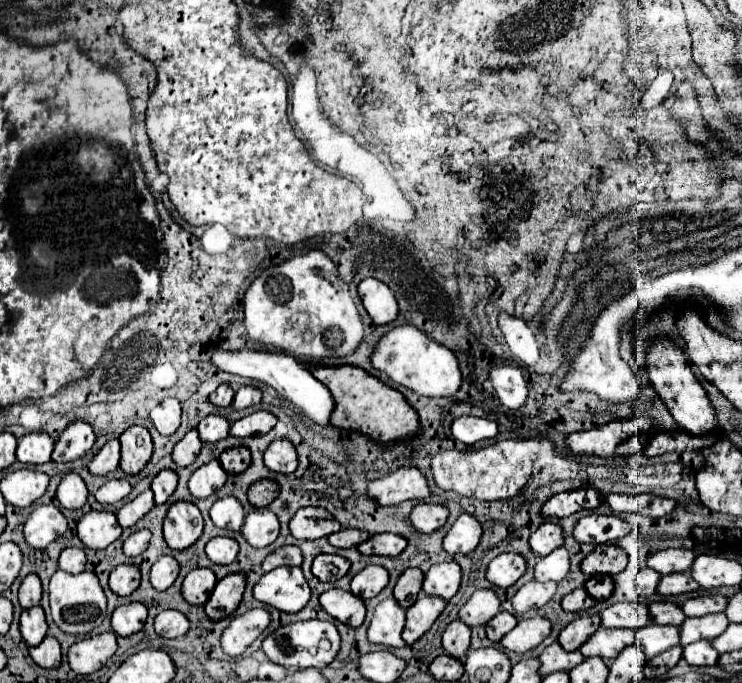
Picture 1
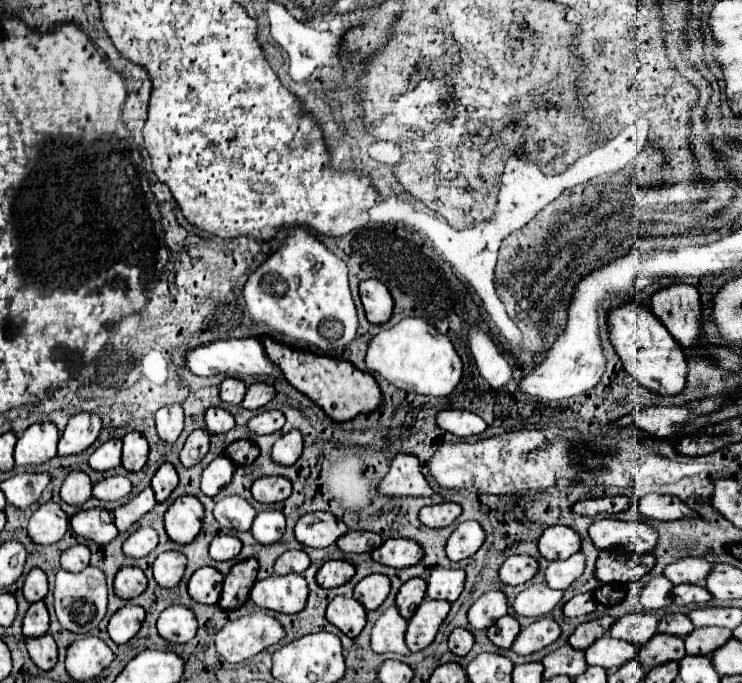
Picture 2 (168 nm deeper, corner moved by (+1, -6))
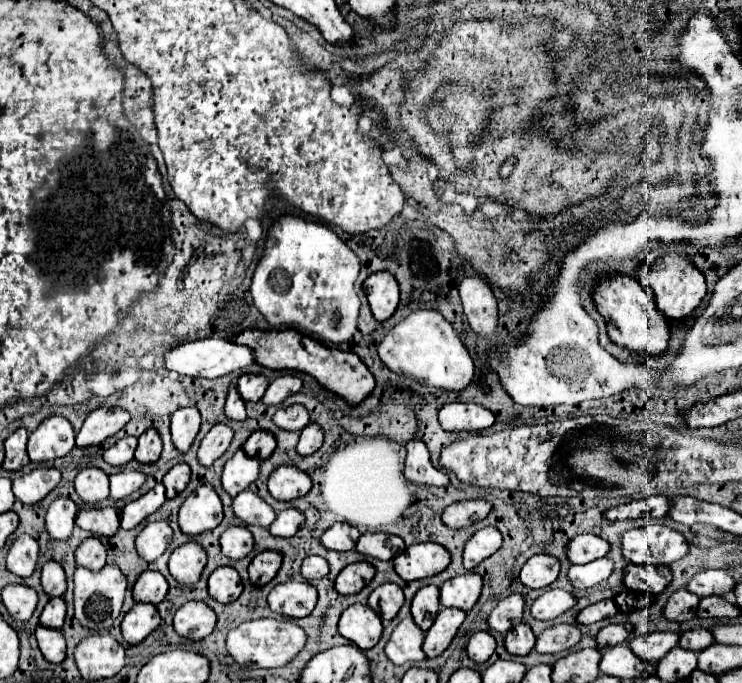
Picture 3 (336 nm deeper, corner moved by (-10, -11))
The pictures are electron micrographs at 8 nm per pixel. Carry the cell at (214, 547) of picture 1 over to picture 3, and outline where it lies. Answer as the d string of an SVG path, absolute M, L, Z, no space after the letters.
M228 527L220 537L222 553L230 559L246 557L252 551L252 545L254 545L254 537L248 531L248 527Z

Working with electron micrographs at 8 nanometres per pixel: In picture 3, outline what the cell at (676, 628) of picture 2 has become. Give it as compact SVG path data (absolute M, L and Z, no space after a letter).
M692 629L682 633L680 647L690 649L690 651L702 651L714 643L714 635L708 629Z

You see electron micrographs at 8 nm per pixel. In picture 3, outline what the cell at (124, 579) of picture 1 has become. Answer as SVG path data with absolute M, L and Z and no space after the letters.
M144 571L138 577L134 591L132 591L134 601L142 601L142 603L146 601L146 603L154 603L154 605L162 603L166 593L168 593L168 581L158 571Z

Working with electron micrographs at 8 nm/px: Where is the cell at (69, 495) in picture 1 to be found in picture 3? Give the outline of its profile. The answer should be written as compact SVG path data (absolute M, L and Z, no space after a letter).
M86 467L76 475L74 481L76 493L86 501L86 503L96 503L102 501L110 495L108 491L108 475L102 469L96 467Z

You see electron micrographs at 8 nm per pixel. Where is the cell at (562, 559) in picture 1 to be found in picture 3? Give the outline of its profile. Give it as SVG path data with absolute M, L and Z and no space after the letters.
M604 557L592 563L584 563L584 565L572 565L568 571L568 577L576 589L590 589L598 585L600 581L608 579L612 571L614 571L614 561Z

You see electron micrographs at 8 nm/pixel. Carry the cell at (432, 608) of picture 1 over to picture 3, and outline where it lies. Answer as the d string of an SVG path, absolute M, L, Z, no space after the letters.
M442 609L426 633L424 639L424 653L426 657L438 657L446 651L446 647L452 643L458 627L462 625L466 613L460 609Z

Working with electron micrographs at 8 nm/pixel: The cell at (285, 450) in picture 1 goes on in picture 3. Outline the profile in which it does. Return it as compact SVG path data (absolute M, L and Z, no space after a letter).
M308 423L308 427L302 429L296 449L300 455L312 455L322 447L322 443L324 443L324 429L318 423Z

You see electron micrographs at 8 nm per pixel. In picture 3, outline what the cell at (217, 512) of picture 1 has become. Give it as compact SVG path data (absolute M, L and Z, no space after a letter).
M244 489L242 493L236 495L232 509L246 525L270 527L272 521L276 519L274 509L264 499L260 499L256 493L252 493L250 489Z

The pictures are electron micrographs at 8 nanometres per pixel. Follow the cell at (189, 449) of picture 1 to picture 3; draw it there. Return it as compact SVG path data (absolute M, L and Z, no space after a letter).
M224 423L214 425L202 439L202 445L198 449L198 461L202 465L212 465L228 449L232 437L234 437L234 431L228 425Z

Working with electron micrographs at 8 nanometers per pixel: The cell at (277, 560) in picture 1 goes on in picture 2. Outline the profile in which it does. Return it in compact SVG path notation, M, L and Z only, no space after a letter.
M287 550L281 554L281 558L275 560L275 574L289 574L289 572L305 572L309 568L309 556L303 550Z

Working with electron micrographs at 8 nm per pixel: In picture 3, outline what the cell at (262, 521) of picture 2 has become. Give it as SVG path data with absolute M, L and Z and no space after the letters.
M284 509L276 521L270 525L270 531L272 535L276 537L292 537L304 523L304 513L298 511L298 509Z

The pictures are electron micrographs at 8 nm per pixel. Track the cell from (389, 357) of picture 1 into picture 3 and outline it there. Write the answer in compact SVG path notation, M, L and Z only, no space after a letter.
M416 309L394 325L378 345L378 355L390 371L404 373L424 385L442 387L446 391L462 391L474 377L474 363L466 347L452 325L434 309Z

